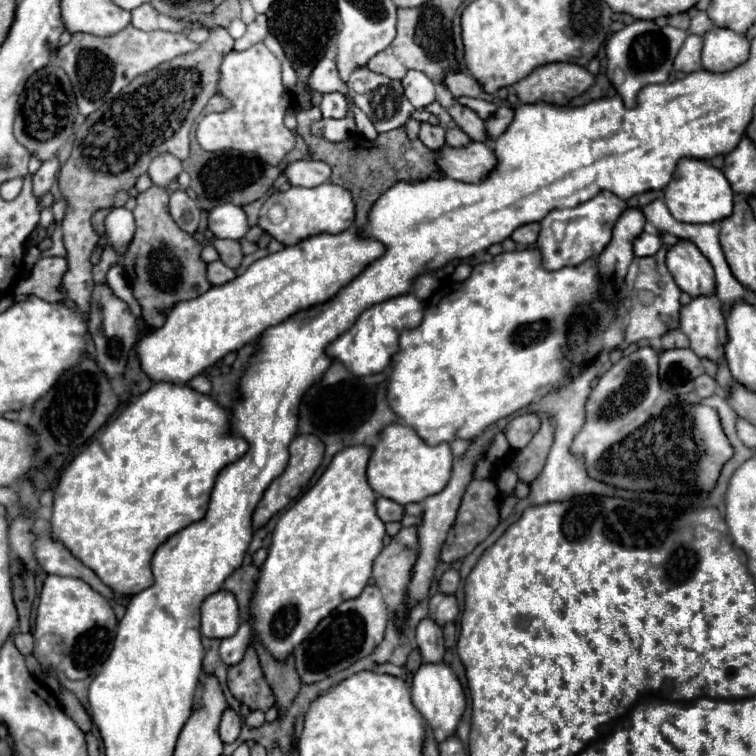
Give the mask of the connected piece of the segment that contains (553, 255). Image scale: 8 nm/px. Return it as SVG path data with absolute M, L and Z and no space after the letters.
M604 190L596 194L592 200L578 204L568 210L552 210L542 222L540 222L540 236L536 240L538 252L544 256L544 268L556 270L572 264L582 264L584 260L598 258L600 252L606 248L612 236L612 228L618 220L618 216L628 208L624 200L620 200L616 194Z

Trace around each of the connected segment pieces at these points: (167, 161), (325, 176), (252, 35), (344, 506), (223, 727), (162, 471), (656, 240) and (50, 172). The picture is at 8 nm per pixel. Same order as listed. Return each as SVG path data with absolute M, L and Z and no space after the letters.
M166 152L164 156L156 156L156 160L152 160L150 168L148 168L148 174L152 178L152 182L156 186L168 186L170 180L178 178L178 174L182 172L182 162L172 156L170 152Z
M302 158L302 160L290 162L284 168L284 176L292 186L314 188L314 186L320 186L330 180L330 166L320 160Z
M260 14L260 16L248 26L246 34L236 40L234 50L246 50L246 48L250 48L252 44L264 40L266 36L268 36L268 18L266 18L264 14Z
M350 446L334 456L320 480L286 512L280 514L268 558L260 566L260 578L250 600L250 616L254 638L272 654L274 660L286 660L298 644L316 628L316 624L336 610L344 600L360 596L372 576L372 562L382 550L384 522L376 516L376 494L366 480L366 464L370 448Z
M228 708L222 716L222 722L220 722L220 738L222 742L234 742L238 736L240 736L240 728L242 728L242 720L240 716Z
M154 382L152 388L140 394L112 424L108 422L92 438L88 448L74 456L60 474L50 518L52 536L84 566L94 570L116 596L134 596L154 582L150 560L156 548L172 534L204 518L218 472L238 460L246 450L246 440L230 434L226 410L210 396L186 384Z
M642 232L636 240L634 240L634 254L636 256L654 256L658 250L662 248L662 240L658 234L648 234Z
M54 156L52 160L42 162L40 170L34 174L34 194L40 198L44 192L50 190L50 186L56 182L56 174L60 170L60 162L58 156Z

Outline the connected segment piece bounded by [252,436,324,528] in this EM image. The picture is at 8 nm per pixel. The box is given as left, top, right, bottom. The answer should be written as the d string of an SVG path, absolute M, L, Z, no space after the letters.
M296 436L290 444L290 462L284 470L282 476L278 476L270 486L268 490L264 492L262 500L258 502L256 506L256 512L254 512L254 518L252 518L252 524L254 528L260 528L264 526L276 512L280 512L282 508L286 508L290 504L290 500L294 500L304 488L306 484L310 482L312 474L318 470L318 466L322 464L322 456L324 456L324 444L320 444L320 440L316 440L316 436Z

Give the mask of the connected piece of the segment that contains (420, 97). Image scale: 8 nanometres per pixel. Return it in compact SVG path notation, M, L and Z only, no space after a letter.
M410 70L404 78L402 78L402 86L404 86L404 94L406 98L414 104L414 108L422 110L426 108L430 102L436 100L434 94L434 82L418 70Z

